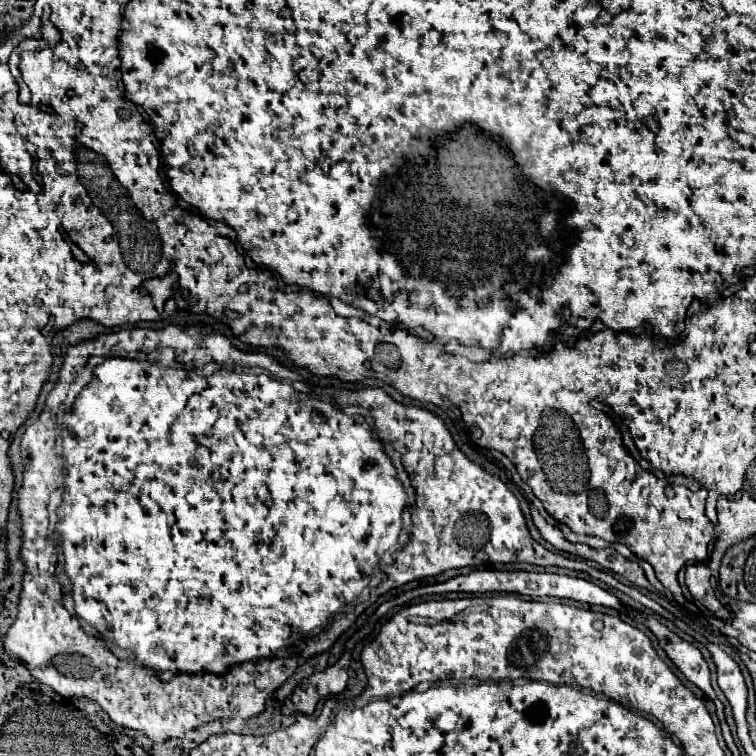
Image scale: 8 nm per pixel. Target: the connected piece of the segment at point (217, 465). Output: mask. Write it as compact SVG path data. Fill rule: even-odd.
M200 323L200 325L189 325L189 326L187 326L187 327L185 327L185 328L182 328L182 327L178 327L178 325L170 325L170 327L166 327L166 329L160 329L160 331L156 331L156 329L144 329L144 327L124 327L124 329L120 329L120 331L114 331L114 333L102 333L102 335L98 335L98 337L96 337L96 339L86 339L86 341L80 341L80 343L76 343L76 345L70 345L70 347L68 347L68 351L66 351L66 355L64 355L64 363L62 363L62 367L60 367L60 375L58 375L58 383L56 383L56 387L54 387L54 389L52 389L52 391L50 391L50 393L48 393L48 397L46 397L46 405L44 405L44 411L42 411L42 413L40 413L40 417L38 417L38 419L36 419L36 421L34 421L34 423L32 423L32 425L28 425L28 427L26 427L26 431L24 431L24 435L22 435L22 455L26 455L26 457L28 457L28 459L30 459L30 469L28 469L28 467L24 467L24 481L22 481L22 487L20 487L20 491L18 491L18 511L20 511L20 517L22 517L22 547L20 547L20 559L22 559L22 563L24 563L24 577L22 577L22 593L20 593L20 599L18 599L18 615L16 615L16 619L14 619L14 623L12 623L12 625L10 625L10 629L8 629L8 631L6 631L6 633L4 633L4 637L2 637L2 643L4 643L4 651L6 651L6 655L14 655L14 659L16 659L16 661L20 661L20 663L22 663L22 665L24 665L24 667L26 667L26 669L28 669L28 671L30 671L30 675L32 675L32 677L34 677L34 679L36 679L36 681L40 681L40 683L44 683L44 685L48 685L48 687L50 687L50 689L54 689L54 691L56 691L56 693L58 693L58 695L62 695L62 697L66 697L66 699L72 699L72 697L78 697L78 699L80 699L80 697L86 697L86 699L92 699L92 701L96 701L96 703L98 703L98 705L100 705L100 707L102 707L102 709L104 709L104 711L106 711L106 713L108 713L108 717L110 717L110 719L112 719L112 721L114 721L114 723L116 723L116 725L122 725L122 727L128 727L128 729L134 729L134 731L140 731L140 733L144 733L144 735L147 735L147 736L148 736L148 737L149 737L149 738L150 738L150 739L151 739L151 740L152 740L152 741L166 741L166 739L186 739L186 741L190 741L190 742L186 742L186 743L190 743L190 744L192 744L192 745L196 745L196 744L194 744L194 743L193 743L193 742L192 742L192 741L191 741L191 740L190 740L190 739L189 739L189 738L191 738L191 737L192 737L192 736L193 736L193 735L194 735L194 736L195 736L195 735L196 735L196 732L195 732L195 729L196 729L196 727L198 727L198 725L202 725L202 723L208 723L208 721L214 721L214 719L222 719L222 717L242 717L242 719L246 719L246 717L254 717L254 715L258 715L258 713L262 713L262 711L264 711L264 703L266 703L266 697L268 697L268 695L272 695L272 693L274 693L274 691L276 691L276 689L278 689L278 687L280 687L280 685L282 685L282 683L284 683L284 681L286 681L286 679L288 679L288 677L290 677L290 675L292 675L292 673L294 673L294 671L296 671L296 669L297 669L297 668L298 668L298 667L299 667L299 666L300 666L300 665L302 665L302 663L304 663L304 661L306 661L306 659L308 659L308 657L312 657L312 655L317 655L317 654L320 654L320 653L323 653L323 652L326 652L326 651L328 651L328 650L329 650L329 649L330 649L330 648L331 648L331 647L332 647L332 646L333 646L333 645L334 645L334 644L335 644L335 643L336 643L336 641L337 641L337 640L338 640L338 639L339 639L339 638L340 638L340 636L341 636L341 635L342 635L342 634L344 634L344 633L346 633L346 631L348 631L348 629L350 629L350 627L352 627L352 626L353 626L353 625L354 625L354 623L355 623L355 622L356 622L356 620L357 620L357 618L358 618L358 617L359 617L359 615L360 615L360 614L362 614L362 613L363 613L363 612L364 612L364 611L365 611L365 610L366 610L366 609L367 609L367 608L368 608L368 607L369 607L369 605L370 605L370 603L369 603L369 602L366 602L366 603L361 603L361 604L359 604L359 605L358 605L358 606L357 606L357 607L356 607L356 609L355 609L355 612L350 612L350 613L346 613L346 615L338 615L338 613L340 613L340 611L342 611L342 609L344 609L344 607L346 607L346 605L348 605L348 603L352 603L352 601L354 601L354 599L356 599L356 597L360 597L360 593L362 593L362 589L364 589L364 587L368 587L368 583L370 583L370 579L372 579L372 577L374 577L374 569L376 569L376 567L378 567L378 565L380 565L380 563L382 563L382 555L384 555L384 553L386 553L386 551L396 551L396 549L398 549L398 537L400 537L400 533L402 533L402 513L404 513L404 509L406 509L406 505L408 505L408 493L406 493L406 487L404 487L404 483L402 483L402 481L400 481L400 479L398 479L398 471L396 471L396 467L394 467L394 461L392 461L392 459L390 459L390 455L388 455L388 453L386 453L386 449L384 449L384 443L382 443L382 441L378 441L378 437L374 437L374 431L372 431L372 425L370 425L370 423L368 423L368 421L366 421L366 417L362 417L362 415L346 415L346 413L344 413L344 411L342 411L342 409L340 409L340 407L336 407L336 405L332 405L332 403L330 403L330 401L322 401L322 399L316 399L316 397L310 397L310 395L304 395L304 393L298 393L298 391L296 391L296 389L294 389L294 387L292 387L292 385L290 385L290 383L284 383L284 381L276 381L276 379L272 379L272 377L270 377L270 375L266 375L266 373L262 373L262 375L248 375L248 373L245 373L245 372L248 372L248 371L249 371L249 368L246 368L246 367L254 367L254 365L260 365L260 367L264 367L264 369L268 369L268 371L270 371L270 373L272 373L272 375L276 375L276 377L280 377L280 379L288 379L288 371L290 371L290 369L286 369L286 367L284 367L284 365L282 365L282 363L280 363L280 361L276 361L276 359L274 359L274 357L270 357L270 355L266 355L266 353L246 353L246 351L240 351L240 349L236 349L236 347L234 347L234 345L232 345L232 343L230 343L230 338L228 338L228 337L226 337L226 335L222 335L222 333L218 333L218 331L216 331L216 329L214 329L214 327L212 327L212 325L206 325L206 323ZM86 359L88 359L88 364L86 364L86 366L83 366L83 367L81 367L81 368L80 368L80 369L79 369L79 370L78 370L78 371L77 371L77 374L76 374L76 379L75 379L75 380L74 380L74 381L73 381L73 382L72 382L72 383L71 383L71 385L70 385L70 387L69 387L69 391L68 391L68 396L67 396L67 397L66 397L66 399L65 399L65 405L66 405L66 406L67 406L67 407L68 407L68 409L66 409L66 413L64 413L64 421L62 421L62 429L60 429L60 441L62 441L62 459L60 459L60 455L58 455L58 453L56 453L56 451L54 451L54 437L56 437L56 429L54 429L54 423L56 423L56 411L58 411L58 403L60 403L60 401L62 401L62 399L64 399L64 395L66 395L66 385L68 385L68 383L70 383L70 381L72 381L72 379L74 379L74 371L76 371L76 367L80 367L80 365L84 365L84 363L86 363ZM177 360L178 360L178 361L179 361L179 362L181 362L181 361L183 361L183 362L181 362L181 363L184 363L184 364L187 364L187 363L190 363L190 362L191 362L191 363L193 363L193 364L194 364L194 367L193 367L193 368L195 368L195 369L196 369L196 370L201 370L201 371L199 371L199 372L198 372L198 371L194 371L194 369L174 369L174 368L177 368L177 367L179 367L179 362L178 362L178 361L177 361ZM215 362L216 362L216 363L220 363L220 365L240 365L240 363L242 363L242 366L238 366L238 367L237 367L237 368L236 368L236 371L230 371L230 369L220 369L220 366L219 366L219 365L217 365L217 364L216 364L216 363L215 363ZM58 487L62 487L62 503L60 503L60 505L58 505L58 509L56 509L56 515L58 515L58 519L60 519L60 521L58 521L58 523L56 523L56 535L58 535L58 537L56 537L56 541L58 541L58 545L60 545L60 551L62 551L62 555L64 555L64 573L66 573L66 577L68 577L68 579L70 579L70 581L72 581L72 599L74 599L74 611L76 611L76 617L78 617L78 619L82 619L82 621L86 621L86 623L88 623L88 625L90 625L90 627L94 627L94 629L96 629L96 631L98 631L98 633L100 633L100 635L106 635L106 633L108 633L108 641L110 641L110 643L112 643L112 645L116 645L116 647L118 647L118 649L124 649L124 651L128 651L128 653L132 653L132 655L134 655L134 657L136 657L136 661L138 661L138 663L136 663L136 661L130 661L130 659L126 659L126 661L120 661L120 659L118 659L118 657L114 657L114 655L112 655L112 653L110 653L110 651L108 651L108 649L106 649L106 647L104 647L104 643L102 643L102 641L100 641L100 639L98 639L98 637L90 637L90 635L86 635L86 633L84 633L84 631L82 631L82 627L80 627L80 623L78 623L78 619L76 619L76 617L74 617L74 615L70 615L70 613L68 613L68 611L66 611L66 609L64 609L64 605L62 605L62 591L60 591L60 585L58 585L58 581L56 581L56 579L52 579L52 573L54 573L54 563L56 563L56 549L54 549L54 535L52 535L52 533L50 533L50 535L48 535L48 511L46 511L46 505L48 505L48 495L50 495L50 493L52 493L52 491L54 491L54 489L58 489ZM298 643L302 643L302 645L300 645L300 649L302 649L302 655L300 655L300 659L298 659L298 657L294 657L294 659L270 659L270 657L276 657L276 655L278 655L278 653L280 653L280 651L282 651L282 649L290 649L290 647L294 647L294 645L298 645ZM140 663L142 663L142 665L144 665L144 667L152 667L152 669L156 669L156 671L158 671L158 673L164 673L164 671L172 671L172 673L178 673L178 675L174 675L174 677L172 677L172 679L170 679L170 681L160 681L160 679L158 679L158 677L154 677L154 675L150 675L150 673L146 673L146 671L144 671L144 667L142 667L142 665L140 665Z

